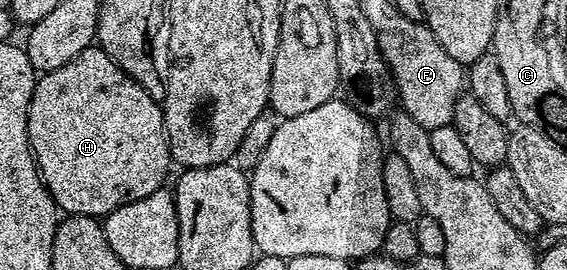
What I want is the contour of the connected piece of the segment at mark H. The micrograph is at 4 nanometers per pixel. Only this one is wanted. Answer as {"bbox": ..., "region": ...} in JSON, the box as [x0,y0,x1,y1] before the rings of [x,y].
{"bbox":[27,45,173,217],"region":[[[97,45],[86,47],[73,61],[61,65],[61,69],[40,74],[35,80],[33,97],[27,114],[27,132],[31,142],[31,152],[35,154],[35,162],[39,165],[39,173],[43,177],[43,184],[49,189],[53,201],[60,212],[67,215],[93,215],[105,217],[111,211],[116,211],[121,205],[129,201],[141,201],[141,197],[149,197],[149,193],[160,190],[167,179],[167,170],[173,167],[171,150],[167,144],[167,130],[163,120],[163,109],[160,100],[145,93],[133,77],[126,75],[112,59],[107,56]]]}

